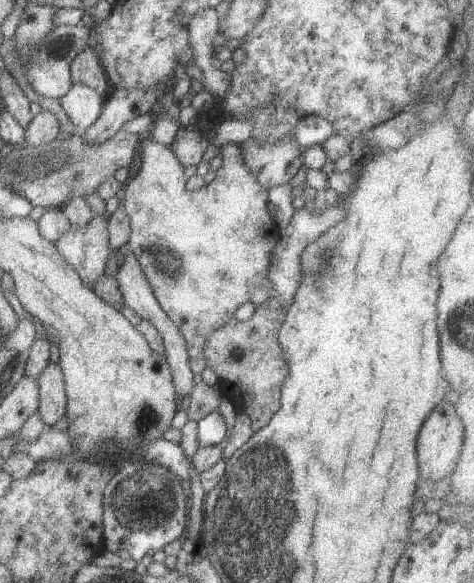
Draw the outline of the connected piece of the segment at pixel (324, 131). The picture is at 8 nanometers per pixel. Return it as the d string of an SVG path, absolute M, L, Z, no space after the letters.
M307 116L301 120L294 120L295 137L299 144L299 152L303 156L303 152L311 146L322 145L327 138L339 135L335 130L335 126L319 116Z

